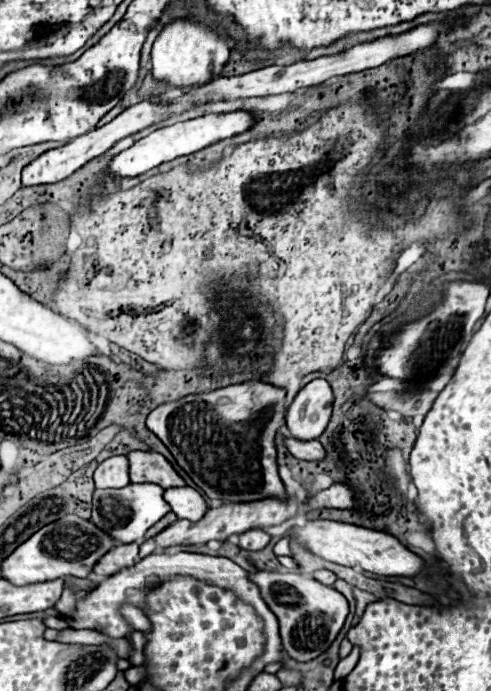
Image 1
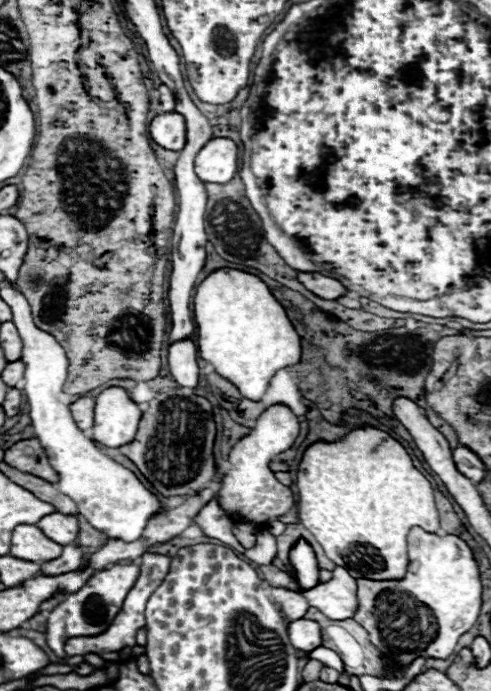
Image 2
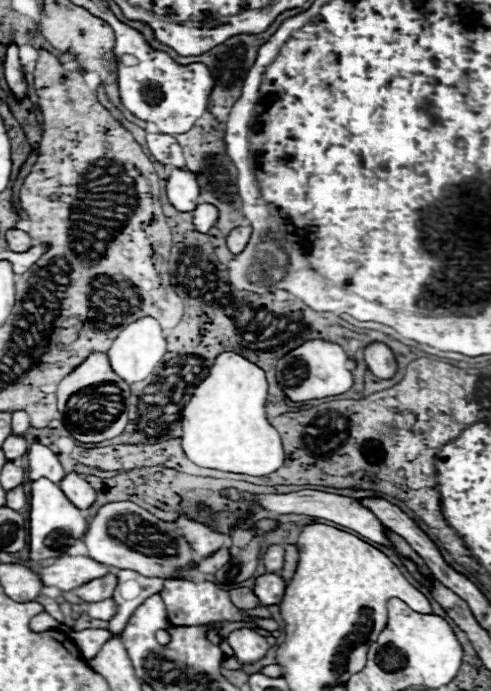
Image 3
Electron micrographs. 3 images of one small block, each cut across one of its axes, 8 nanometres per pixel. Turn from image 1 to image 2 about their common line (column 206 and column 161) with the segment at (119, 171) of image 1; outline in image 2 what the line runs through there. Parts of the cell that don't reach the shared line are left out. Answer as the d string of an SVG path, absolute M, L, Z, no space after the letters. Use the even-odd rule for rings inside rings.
M160 114L150 122L150 136L166 150L182 150L186 144L186 122L182 114Z

